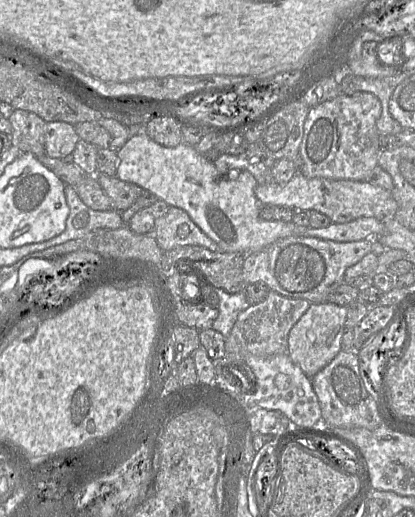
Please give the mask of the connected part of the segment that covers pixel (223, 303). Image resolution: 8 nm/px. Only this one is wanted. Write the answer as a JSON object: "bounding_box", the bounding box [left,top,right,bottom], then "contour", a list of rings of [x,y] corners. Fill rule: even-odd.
{"bounding_box":[212,288,250,338],"contour":[[[216,288],[216,293],[219,298],[219,314],[213,322],[212,328],[227,338],[237,321],[238,315],[246,310],[250,304],[244,291],[230,294],[223,289]]]}

